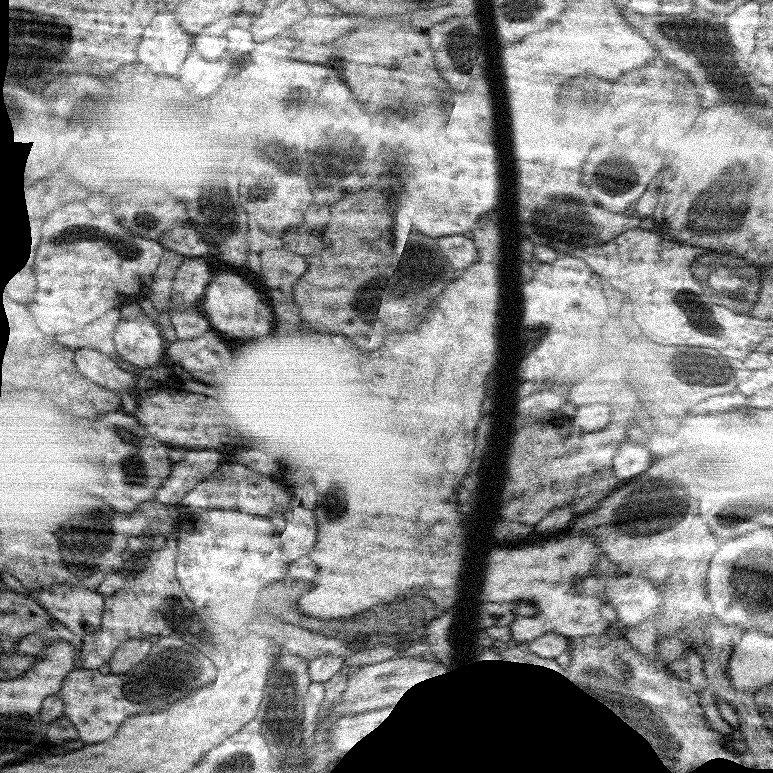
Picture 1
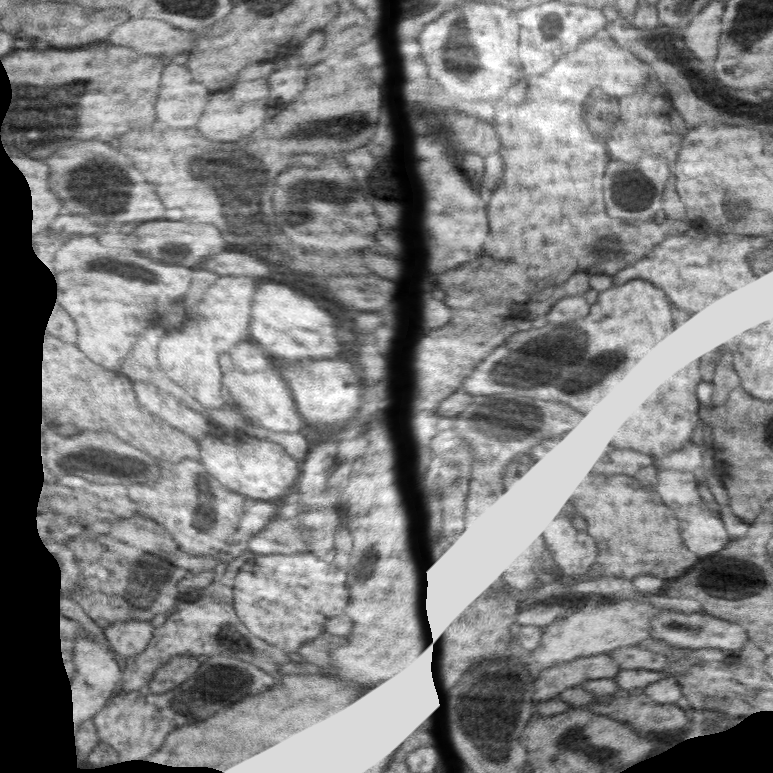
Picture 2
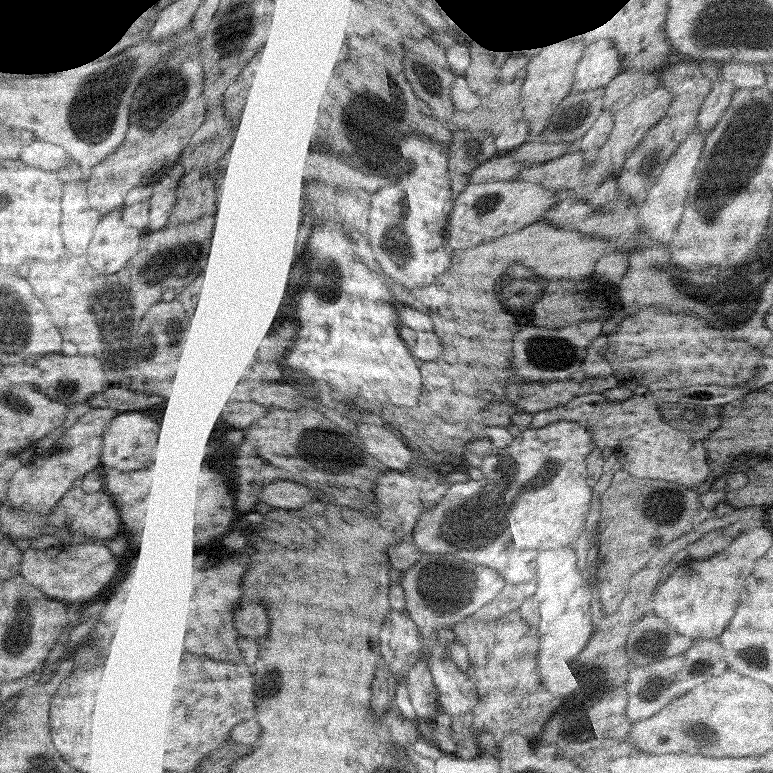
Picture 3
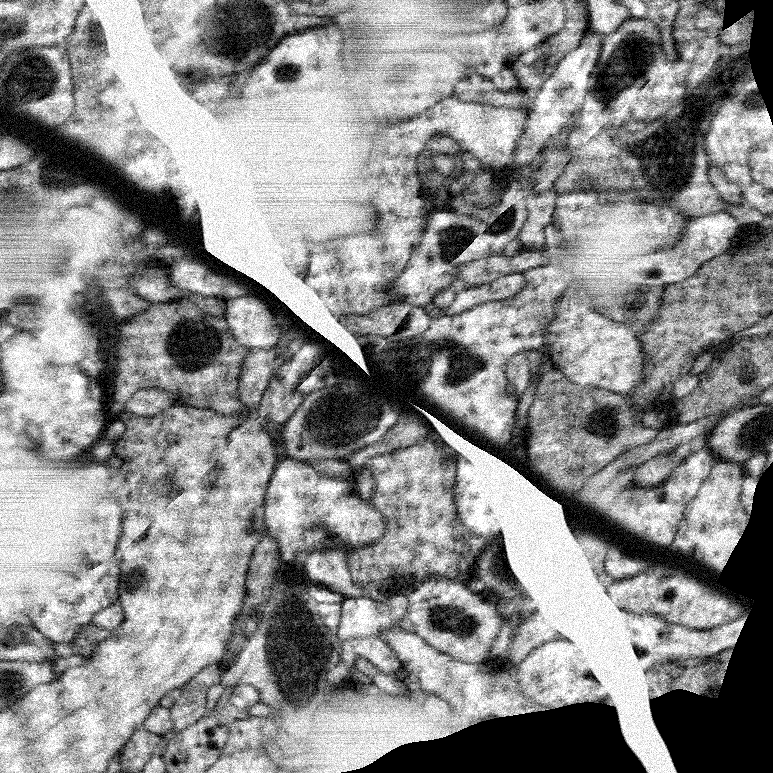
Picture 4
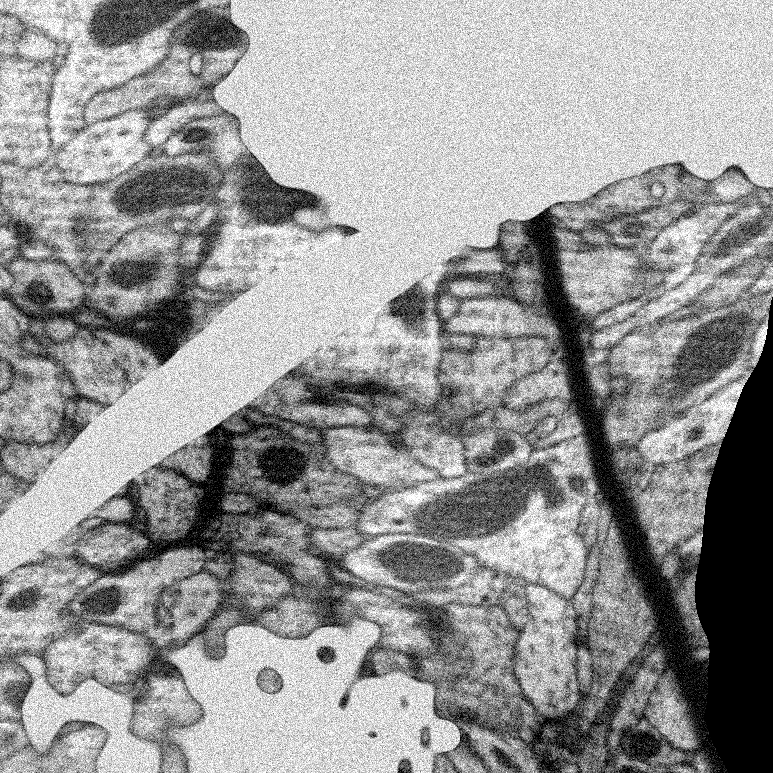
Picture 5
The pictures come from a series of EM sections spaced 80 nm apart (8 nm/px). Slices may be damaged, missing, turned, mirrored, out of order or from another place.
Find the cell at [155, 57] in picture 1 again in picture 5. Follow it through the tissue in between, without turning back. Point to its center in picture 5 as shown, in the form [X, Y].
[117, 13]

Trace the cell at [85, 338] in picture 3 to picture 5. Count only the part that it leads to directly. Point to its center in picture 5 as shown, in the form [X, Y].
[86, 220]

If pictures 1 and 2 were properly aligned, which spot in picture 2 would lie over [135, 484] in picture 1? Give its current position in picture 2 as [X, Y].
[204, 529]

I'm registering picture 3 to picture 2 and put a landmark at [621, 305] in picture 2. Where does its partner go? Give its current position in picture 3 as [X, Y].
[542, 443]

